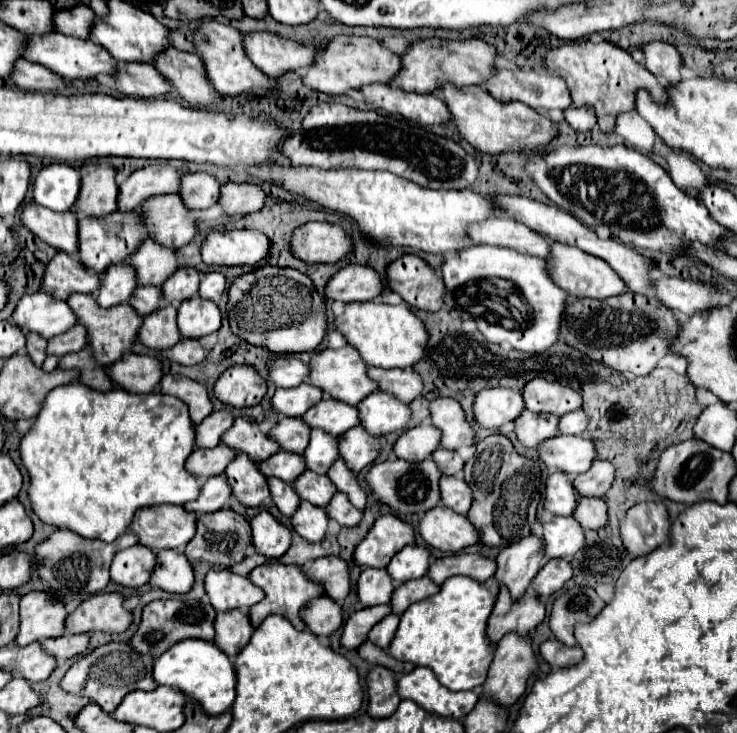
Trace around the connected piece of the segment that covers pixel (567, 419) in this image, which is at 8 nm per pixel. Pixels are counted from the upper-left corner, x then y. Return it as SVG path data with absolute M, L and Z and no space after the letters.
M579 409L579 411L571 411L563 415L559 429L563 435L583 435L587 429L587 423L589 423L589 417L585 415L585 411Z

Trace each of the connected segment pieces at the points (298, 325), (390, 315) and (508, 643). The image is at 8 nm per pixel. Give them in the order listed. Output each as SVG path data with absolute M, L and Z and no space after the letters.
M273 265L257 267L253 273L241 275L229 289L229 325L231 331L245 339L251 345L267 347L273 353L303 353L303 351L315 351L327 331L327 313L325 313L325 299L317 293L313 281L297 271L297 269L281 269Z
M347 303L343 315L335 319L337 331L347 337L347 343L357 347L367 365L373 367L415 367L419 359L425 355L425 347L429 343L429 333L423 321L409 309L407 303L387 305L387 303Z
M511 631L495 647L495 657L493 657L493 663L491 663L491 671L487 675L487 683L483 683L483 689L493 699L499 699L499 703L503 703L503 707L507 707L507 705L515 703L525 693L527 679L535 671L537 671L537 657L533 653L531 637Z

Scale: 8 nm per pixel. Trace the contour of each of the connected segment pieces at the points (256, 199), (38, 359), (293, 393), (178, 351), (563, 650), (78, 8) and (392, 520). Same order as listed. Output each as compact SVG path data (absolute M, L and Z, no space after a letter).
M227 183L221 187L221 199L227 215L247 215L261 211L261 207L267 201L267 193L261 185L249 185L249 183Z
M27 333L27 353L33 359L33 363L41 367L47 357L47 339L35 333Z
M301 383L299 387L277 389L271 399L271 405L273 405L273 411L285 413L287 417L303 417L305 411L315 403L319 403L321 399L323 399L321 389L309 383Z
M181 339L179 345L163 351L167 359L181 363L181 365L197 365L205 361L207 353L209 353L209 347L203 347L199 339Z
M545 641L541 647L541 657L553 667L553 669L561 669L561 667L573 667L577 663L583 661L583 649L581 647L567 647L559 641Z
M75 5L71 9L57 11L53 15L53 27L55 27L55 31L59 31L63 35L85 39L85 37L89 37L91 19L95 19L95 17L97 15L87 5Z
M383 515L369 529L367 537L355 549L355 563L361 567L383 569L391 557L405 545L415 543L415 529L395 515Z

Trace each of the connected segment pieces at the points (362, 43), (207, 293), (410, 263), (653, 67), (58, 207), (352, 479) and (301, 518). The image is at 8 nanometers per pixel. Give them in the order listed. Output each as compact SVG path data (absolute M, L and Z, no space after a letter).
M339 35L327 47L317 49L315 61L307 67L307 73L301 77L303 85L327 93L327 95L343 95L347 89L359 89L367 83L387 83L401 67L401 61L395 53L387 51L379 45L379 41L371 37L355 37L355 35Z
M207 273L201 279L201 287L199 287L199 295L205 299L211 299L215 303L221 301L223 293L229 289L229 281L223 273Z
M403 255L387 267L389 287L411 307L439 311L443 307L445 283L435 269L417 255Z
M651 41L641 43L641 51L645 53L645 67L659 79L659 83L663 83L663 87L675 85L675 81L681 79L681 55L673 45L665 41Z
M51 163L43 167L33 183L33 199L57 213L73 209L81 191L81 173L69 163Z
M337 459L333 465L331 465L331 471L327 471L327 477L331 479L331 483L341 491L345 493L351 503L355 507L359 507L361 511L365 509L367 505L367 491L359 485L357 477L353 475L353 471L347 467L347 463L343 459Z
M303 501L293 515L293 529L311 543L319 543L325 537L327 525L329 525L327 509L315 507L307 501Z

